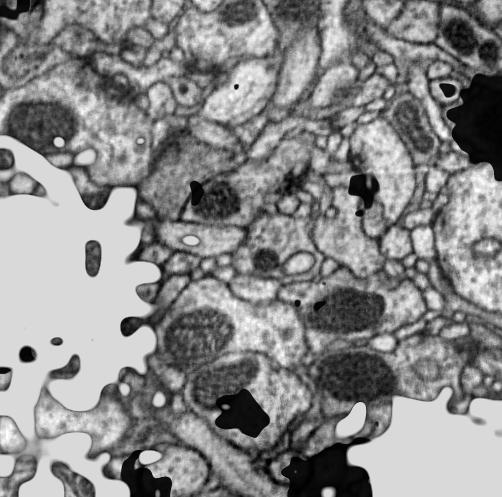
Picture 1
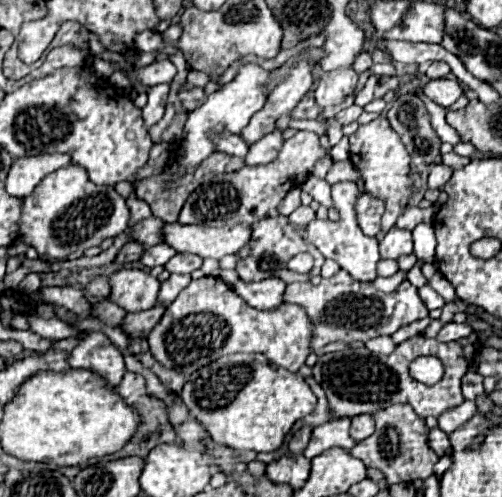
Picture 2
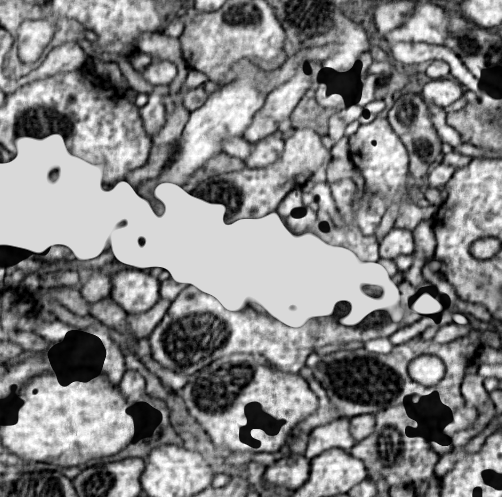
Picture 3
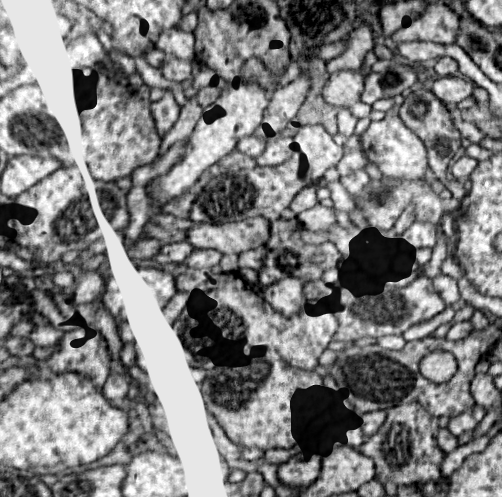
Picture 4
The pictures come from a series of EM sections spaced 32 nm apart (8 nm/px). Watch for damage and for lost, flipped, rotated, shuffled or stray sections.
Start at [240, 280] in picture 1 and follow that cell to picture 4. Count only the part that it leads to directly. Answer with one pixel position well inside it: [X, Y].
[287, 297]

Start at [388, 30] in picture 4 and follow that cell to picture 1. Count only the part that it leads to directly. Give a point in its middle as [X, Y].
[383, 9]

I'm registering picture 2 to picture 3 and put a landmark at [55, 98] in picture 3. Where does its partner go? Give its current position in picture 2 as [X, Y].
[55, 98]

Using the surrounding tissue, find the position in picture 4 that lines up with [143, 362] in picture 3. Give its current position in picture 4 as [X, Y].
[126, 367]

